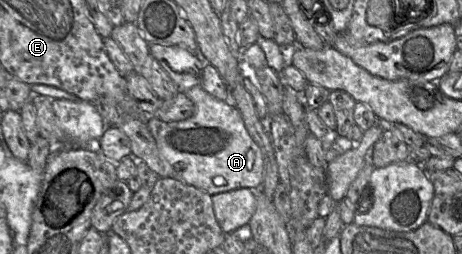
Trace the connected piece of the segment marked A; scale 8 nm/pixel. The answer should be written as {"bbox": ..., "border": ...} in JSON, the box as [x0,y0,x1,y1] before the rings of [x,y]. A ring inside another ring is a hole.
{"bbox":[147,85,264,195],"border":[[[200,85],[182,89],[194,103],[194,114],[183,121],[163,122],[149,116],[147,126],[158,150],[172,168],[172,176],[209,195],[239,188],[260,189],[264,162],[260,148],[249,135],[240,111],[230,102],[207,93]]]}

